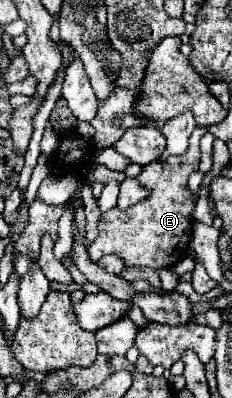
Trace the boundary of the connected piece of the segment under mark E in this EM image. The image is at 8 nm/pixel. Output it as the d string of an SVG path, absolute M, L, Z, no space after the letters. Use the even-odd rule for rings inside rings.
M198 126L190 136L190 148L184 156L170 156L166 162L146 164L142 172L136 176L142 188L150 190L142 202L132 206L128 212L120 208L112 208L102 212L98 222L100 236L86 248L92 262L98 262L104 254L120 254L126 266L150 266L170 268L188 252L190 236L192 236L192 212L194 212L194 194L188 188L188 176L198 170L200 162L200 138L208 130Z

